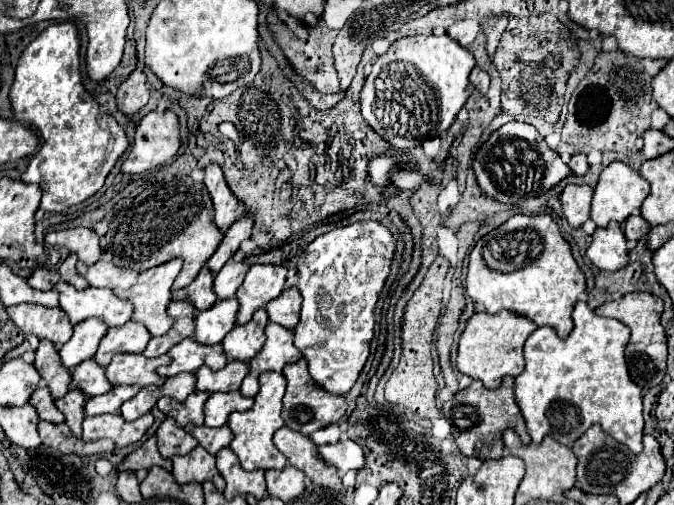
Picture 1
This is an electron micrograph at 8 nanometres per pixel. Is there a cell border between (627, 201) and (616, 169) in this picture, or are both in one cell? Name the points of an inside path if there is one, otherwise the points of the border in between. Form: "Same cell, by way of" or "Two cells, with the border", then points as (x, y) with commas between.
Same cell, by way of (622, 185)

